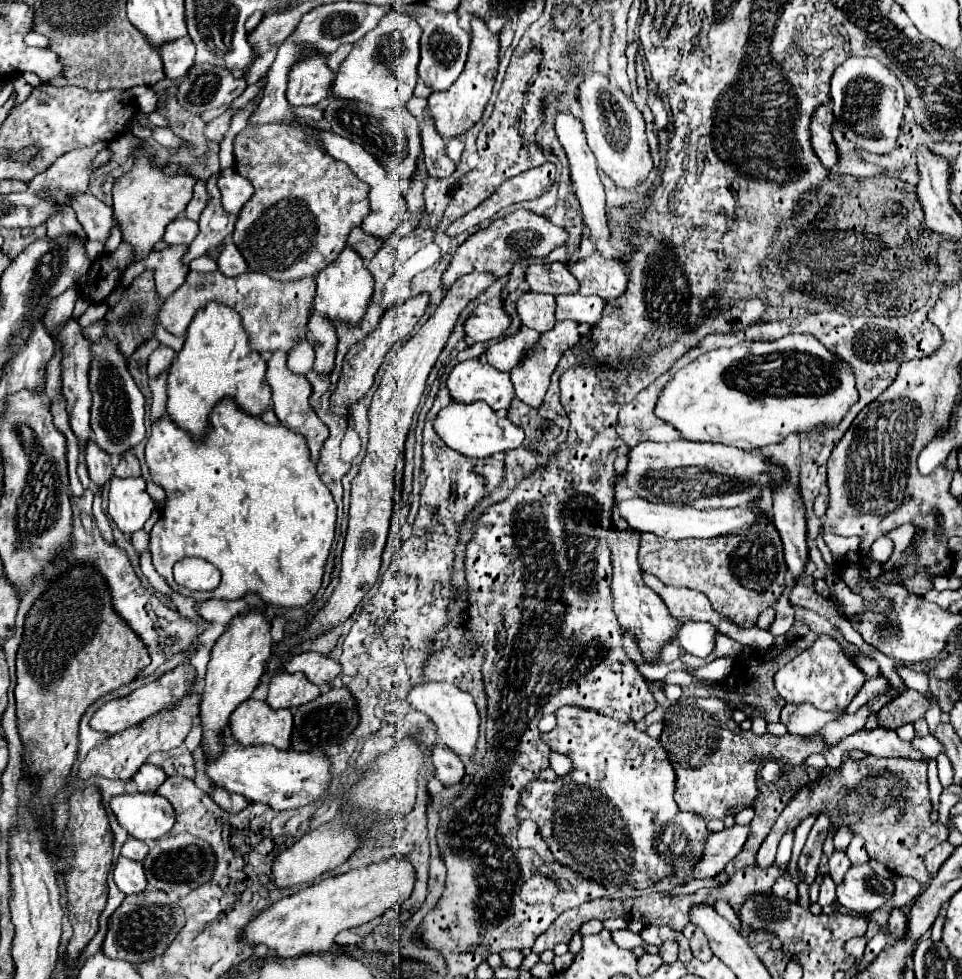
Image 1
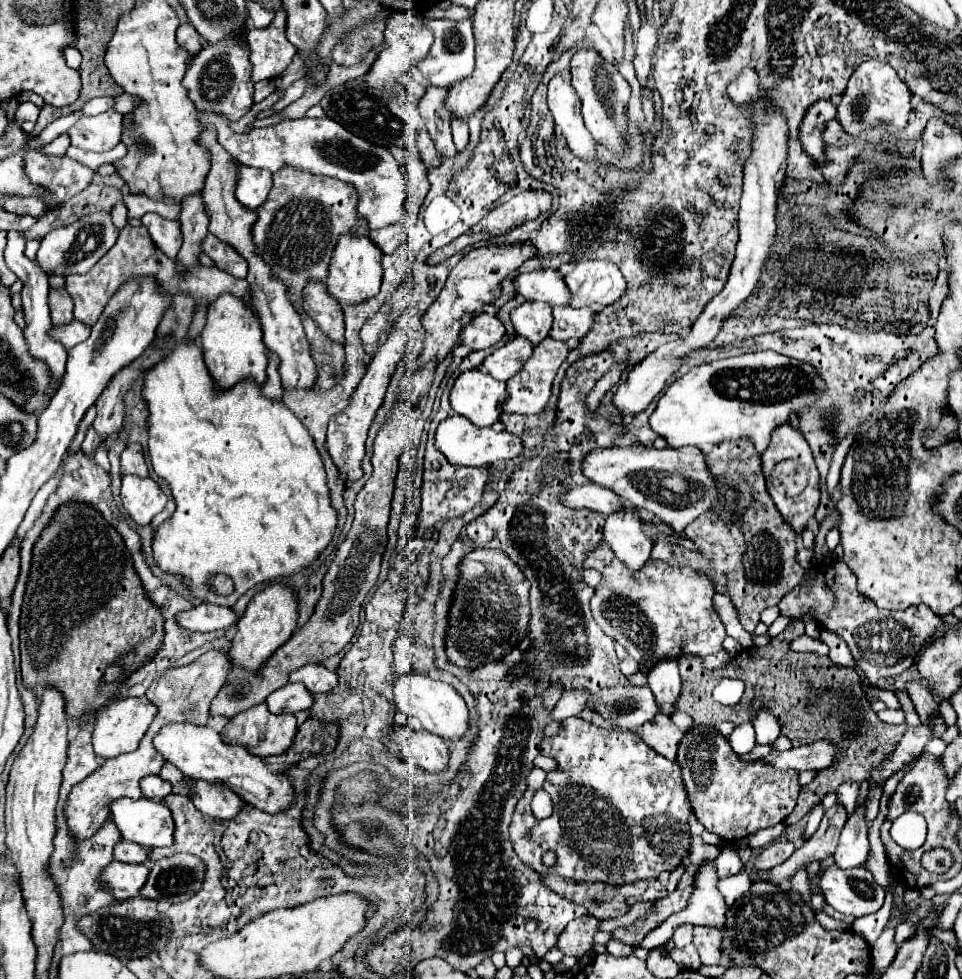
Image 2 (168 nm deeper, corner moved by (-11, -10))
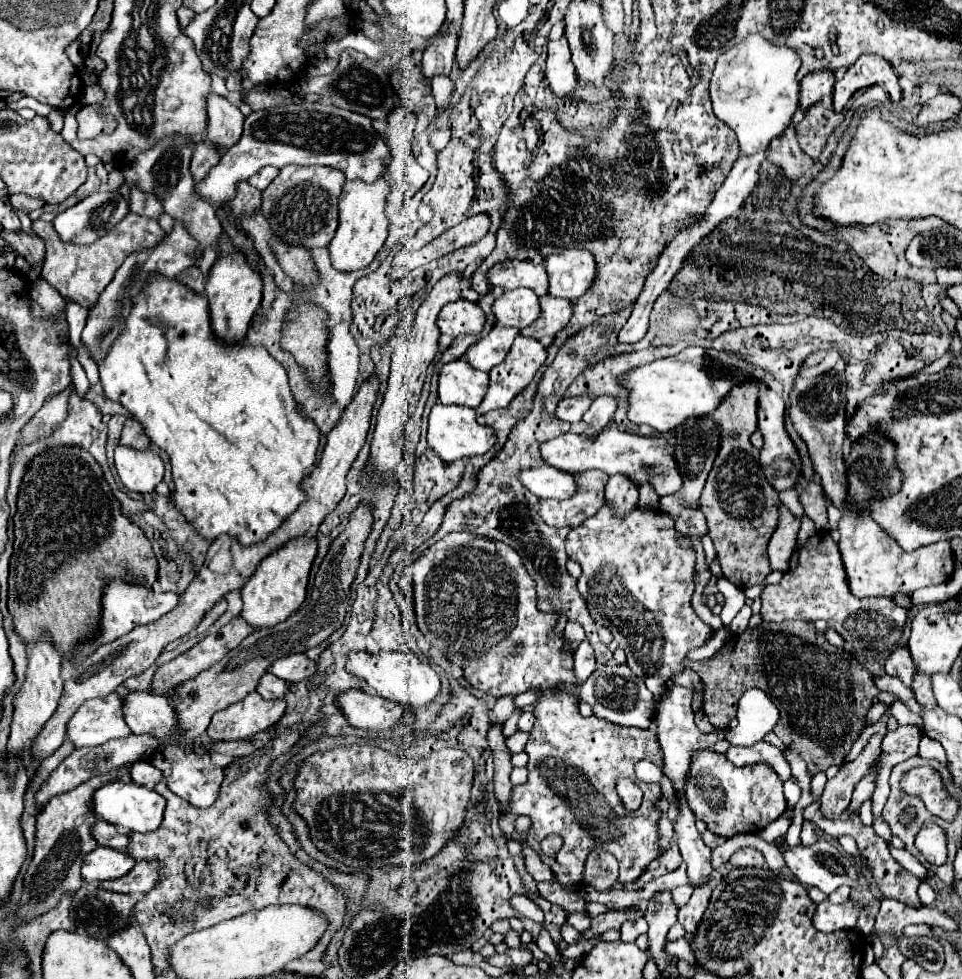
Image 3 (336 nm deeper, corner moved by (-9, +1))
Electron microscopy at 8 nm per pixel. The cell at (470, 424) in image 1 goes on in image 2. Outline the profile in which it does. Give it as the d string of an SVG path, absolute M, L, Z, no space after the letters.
M453 414L447 420L443 420L437 428L435 434L435 446L443 450L447 460L451 464L461 464L461 466L477 466L477 468L487 468L493 462L499 460L511 460L517 456L523 456L523 442L511 434L511 432L495 432L493 428L479 428L473 422L467 422L467 418Z

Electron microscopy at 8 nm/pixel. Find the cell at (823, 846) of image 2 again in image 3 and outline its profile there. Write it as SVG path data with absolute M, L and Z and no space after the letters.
M875 733L869 743L865 745L865 749L861 751L861 755L845 765L845 769L841 769L833 779L827 781L825 785L825 791L819 799L821 803L821 811L825 817L839 817L841 811L849 805L849 799L851 799L851 791L853 787L865 777L869 775L869 767L873 767L873 763L877 761L879 753L881 753L881 741L883 741L885 733Z

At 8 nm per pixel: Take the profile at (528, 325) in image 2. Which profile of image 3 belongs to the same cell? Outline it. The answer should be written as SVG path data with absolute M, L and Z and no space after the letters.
M513 289L505 291L493 301L493 315L503 327L523 329L531 325L539 315L539 301L533 291Z

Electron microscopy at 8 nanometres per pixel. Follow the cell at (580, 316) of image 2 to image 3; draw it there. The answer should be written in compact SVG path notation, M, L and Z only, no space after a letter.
M543 295L539 297L539 303L541 303L541 315L529 327L521 329L519 335L533 339L555 337L571 319L571 301Z

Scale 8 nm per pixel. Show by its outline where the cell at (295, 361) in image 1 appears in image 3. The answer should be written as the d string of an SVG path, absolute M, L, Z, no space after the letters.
M285 165L275 181L263 191L263 215L271 223L273 233L285 239L291 245L301 245L305 249L313 247L327 247L337 231L337 203L339 193L345 183L345 173L333 167L299 167L299 165Z

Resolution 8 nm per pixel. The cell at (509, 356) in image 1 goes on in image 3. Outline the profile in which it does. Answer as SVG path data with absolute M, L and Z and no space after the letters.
M495 325L485 337L475 341L467 351L465 359L479 371L489 371L497 363L501 363L513 345L513 339L519 335L519 329Z

